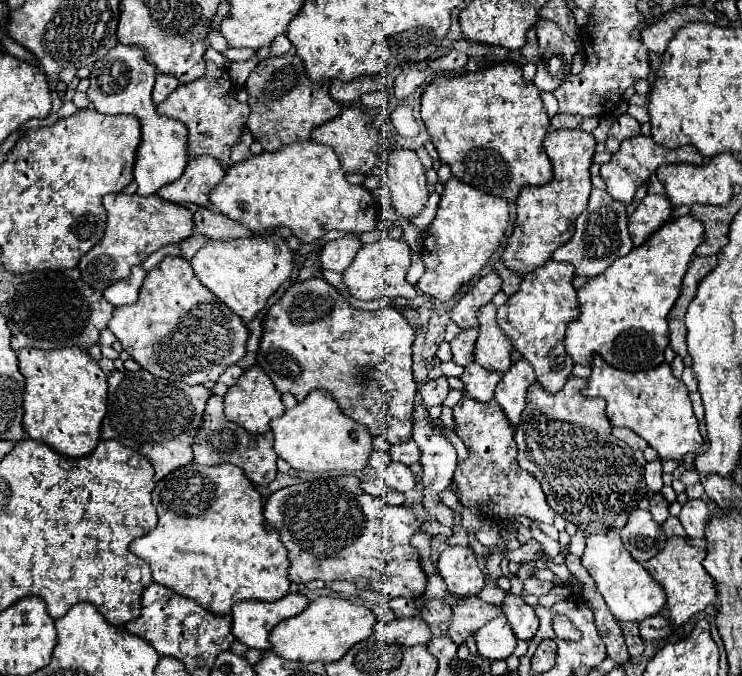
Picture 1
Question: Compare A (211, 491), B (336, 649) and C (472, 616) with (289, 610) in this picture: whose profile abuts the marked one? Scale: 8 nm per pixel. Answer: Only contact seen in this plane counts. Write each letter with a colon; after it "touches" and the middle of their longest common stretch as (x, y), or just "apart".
A: touches (257, 600)
B: touches (283, 620)
C: apart

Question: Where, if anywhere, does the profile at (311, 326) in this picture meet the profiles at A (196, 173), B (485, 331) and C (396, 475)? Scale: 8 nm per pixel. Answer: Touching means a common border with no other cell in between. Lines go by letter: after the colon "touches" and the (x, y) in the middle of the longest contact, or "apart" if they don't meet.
A: apart
B: apart
C: apart

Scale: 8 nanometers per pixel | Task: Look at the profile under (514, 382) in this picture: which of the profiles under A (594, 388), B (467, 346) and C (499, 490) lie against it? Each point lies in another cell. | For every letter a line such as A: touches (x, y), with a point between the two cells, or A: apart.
A: apart
B: apart
C: touches (504, 412)

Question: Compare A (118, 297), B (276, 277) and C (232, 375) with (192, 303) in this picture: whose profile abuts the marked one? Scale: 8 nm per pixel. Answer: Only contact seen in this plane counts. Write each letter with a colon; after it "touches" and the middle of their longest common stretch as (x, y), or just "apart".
A: touches (137, 296)
B: touches (215, 294)
C: touches (224, 370)

